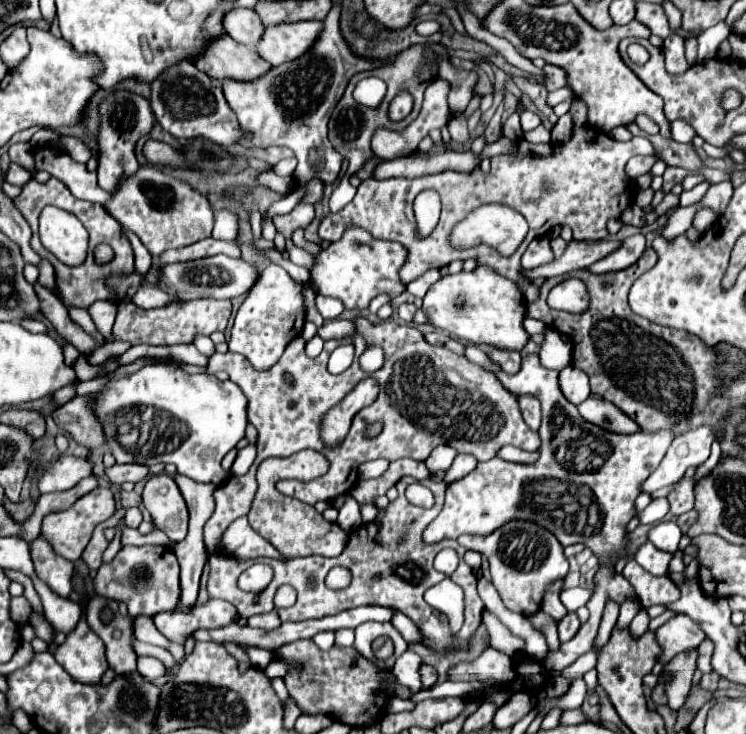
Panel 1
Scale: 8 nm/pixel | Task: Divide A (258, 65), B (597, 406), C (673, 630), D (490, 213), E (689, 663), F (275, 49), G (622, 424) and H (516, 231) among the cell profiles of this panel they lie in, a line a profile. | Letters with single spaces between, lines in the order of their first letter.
A
B G
C
D H
E
F

